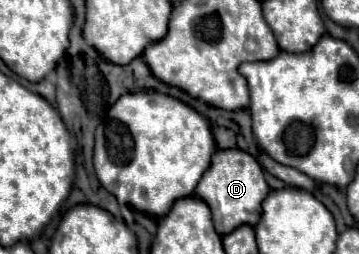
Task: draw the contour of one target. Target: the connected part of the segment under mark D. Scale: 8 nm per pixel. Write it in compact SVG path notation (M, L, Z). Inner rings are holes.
M219 149L211 159L211 167L203 173L195 195L203 199L211 213L219 235L227 235L239 225L257 225L261 217L261 201L267 197L269 185L257 159L241 149Z

